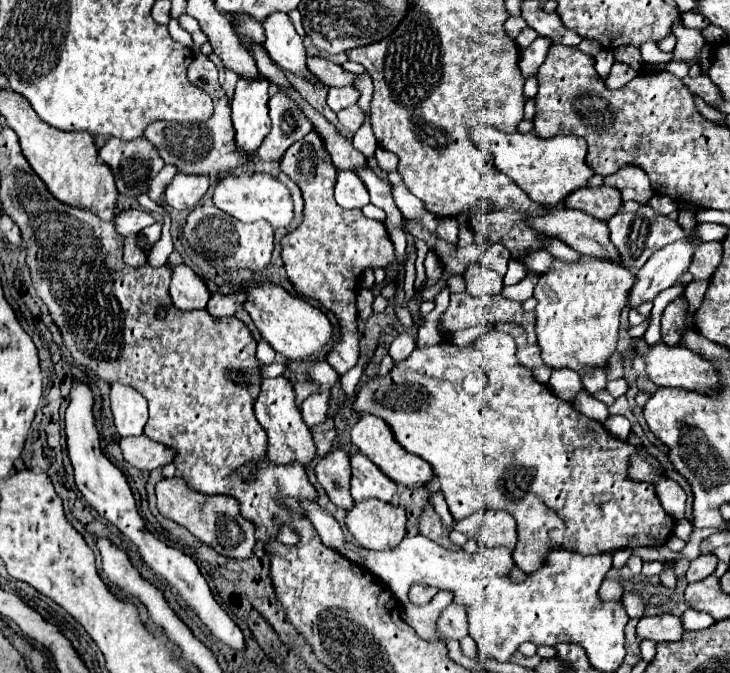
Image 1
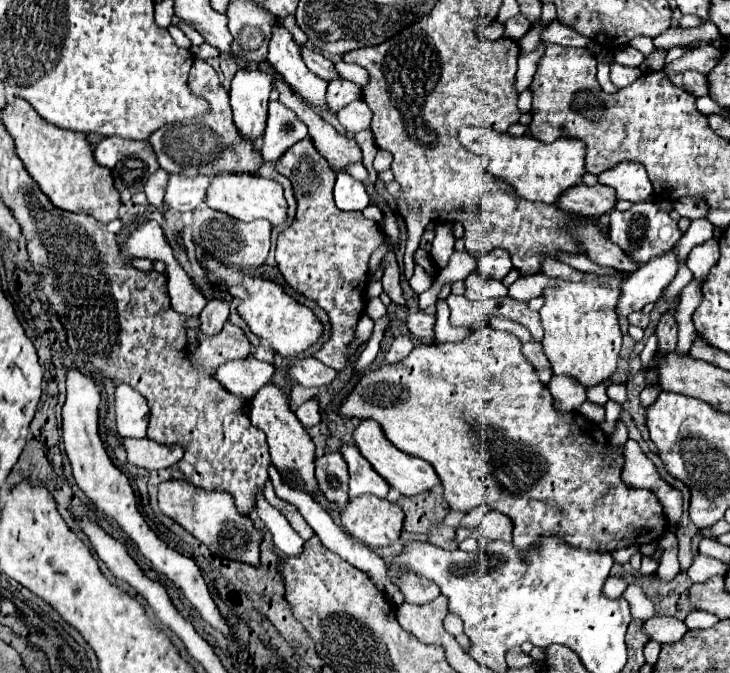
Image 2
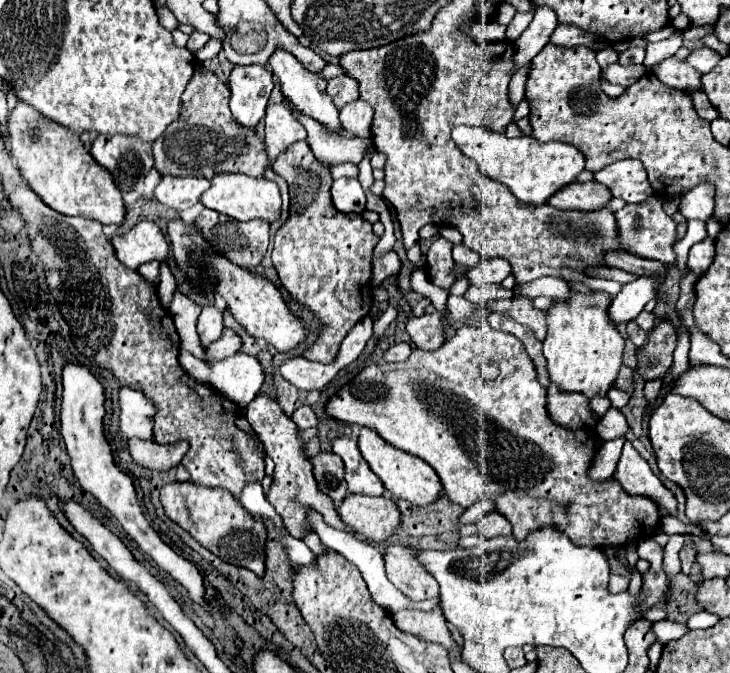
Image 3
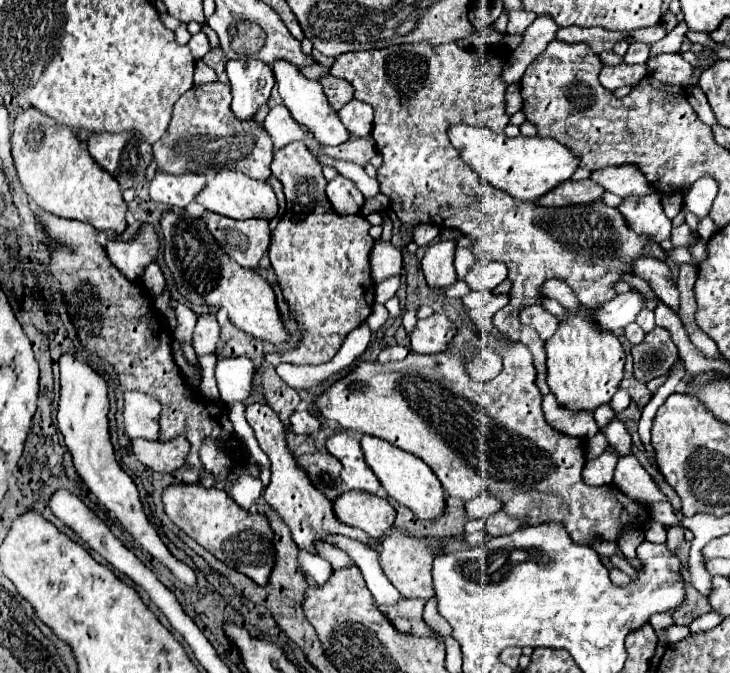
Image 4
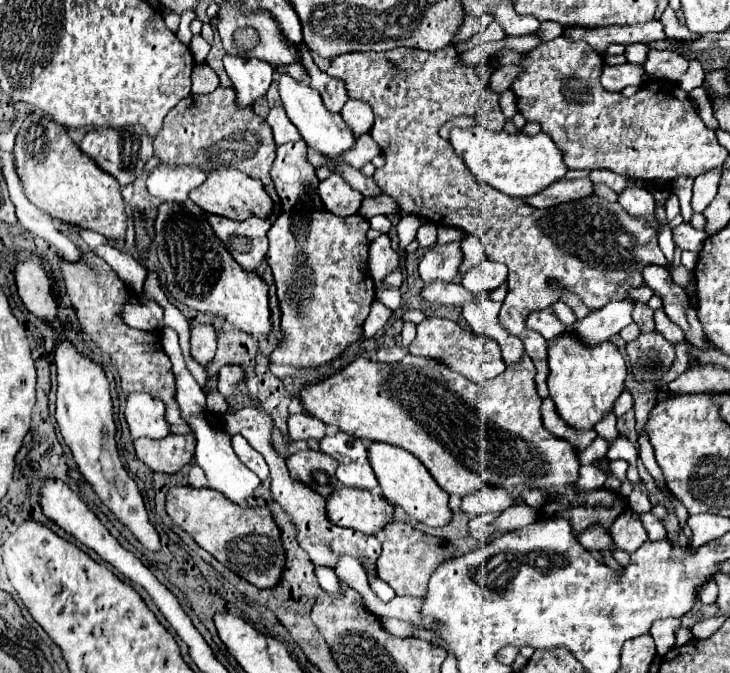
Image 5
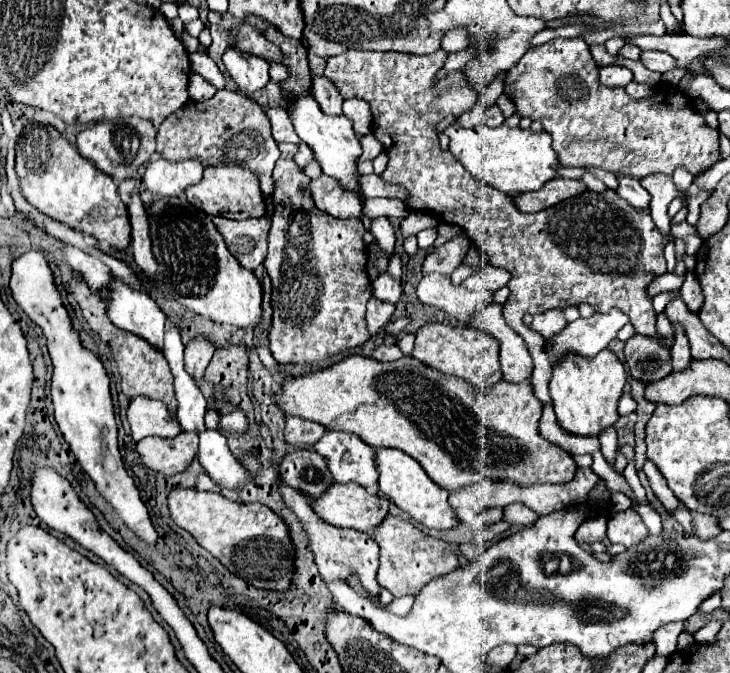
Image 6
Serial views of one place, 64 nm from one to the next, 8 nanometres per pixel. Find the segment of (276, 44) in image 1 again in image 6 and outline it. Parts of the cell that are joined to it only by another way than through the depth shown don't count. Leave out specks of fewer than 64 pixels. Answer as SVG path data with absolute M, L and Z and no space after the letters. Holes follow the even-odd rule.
M300 96L290 100L288 116L292 118L292 124L300 140L312 148L314 160L320 164L322 172L334 178L342 190L356 192L362 196L360 184L358 184L358 170L356 170L356 162L362 154L362 146L360 146L360 140L356 140L352 122L346 116L326 116L324 112L320 112L320 106L316 106L314 96Z

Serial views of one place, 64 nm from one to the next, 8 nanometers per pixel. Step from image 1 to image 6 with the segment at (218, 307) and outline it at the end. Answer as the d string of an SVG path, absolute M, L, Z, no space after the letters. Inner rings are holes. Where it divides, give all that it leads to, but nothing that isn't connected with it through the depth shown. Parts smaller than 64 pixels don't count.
M194 338L188 342L184 350L184 368L194 382L202 380L204 370L212 360L212 354L214 354L214 346L204 338Z

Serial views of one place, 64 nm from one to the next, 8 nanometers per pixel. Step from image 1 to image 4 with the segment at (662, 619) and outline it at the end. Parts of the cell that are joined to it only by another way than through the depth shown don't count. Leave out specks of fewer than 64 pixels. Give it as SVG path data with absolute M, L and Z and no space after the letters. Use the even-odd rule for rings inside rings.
M670 626L668 630L666 630L666 636L670 638L670 642L680 642L680 640L684 640L686 636L690 634L690 628L688 626Z

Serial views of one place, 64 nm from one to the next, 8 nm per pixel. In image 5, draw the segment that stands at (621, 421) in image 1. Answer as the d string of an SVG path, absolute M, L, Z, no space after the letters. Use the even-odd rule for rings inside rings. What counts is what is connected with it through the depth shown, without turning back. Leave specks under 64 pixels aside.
M590 464L590 466L580 468L580 476L578 476L578 480L574 484L576 484L578 490L588 492L588 490L602 488L604 482L606 482L606 474L600 468L596 468L594 464Z

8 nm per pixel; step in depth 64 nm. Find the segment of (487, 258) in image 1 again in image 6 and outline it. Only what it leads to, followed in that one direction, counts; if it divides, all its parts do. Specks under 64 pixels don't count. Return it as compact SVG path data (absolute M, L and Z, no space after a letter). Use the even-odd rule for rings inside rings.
M484 264L476 274L472 274L464 286L470 288L470 290L490 290L490 292L496 292L500 290L502 286L506 286L510 280L508 272L504 268L494 268L490 264Z

